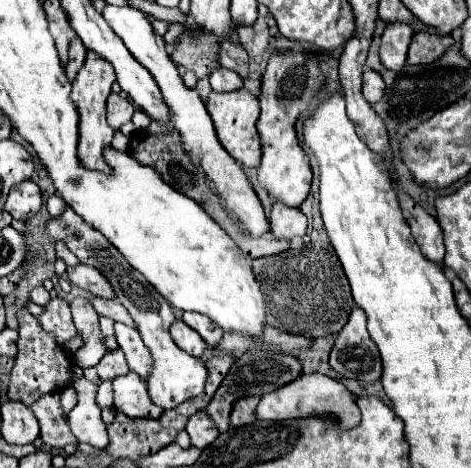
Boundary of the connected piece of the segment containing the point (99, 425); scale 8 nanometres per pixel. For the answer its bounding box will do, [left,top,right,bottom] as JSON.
[68,378,108,448]

